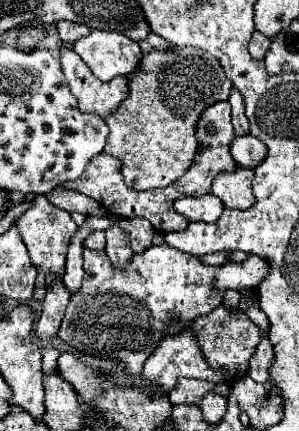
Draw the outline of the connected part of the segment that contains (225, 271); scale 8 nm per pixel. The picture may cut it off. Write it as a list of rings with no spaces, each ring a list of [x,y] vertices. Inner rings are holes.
[[[152,245],[142,253],[134,253],[132,261],[124,269],[116,269],[104,251],[90,251],[84,249],[84,281],[78,289],[78,293],[72,295],[66,315],[62,319],[62,325],[58,329],[58,337],[78,349],[80,353],[98,355],[98,357],[112,357],[126,365],[128,373],[132,377],[138,377],[142,373],[142,365],[148,359],[148,355],[158,347],[158,343],[166,335],[180,333],[186,325],[192,323],[192,319],[210,313],[216,309],[224,293],[228,289],[252,289],[256,287],[266,275],[268,265],[256,255],[250,255],[244,263],[226,263],[222,267],[208,267],[198,257],[190,257],[188,253],[182,253],[170,245]]]

